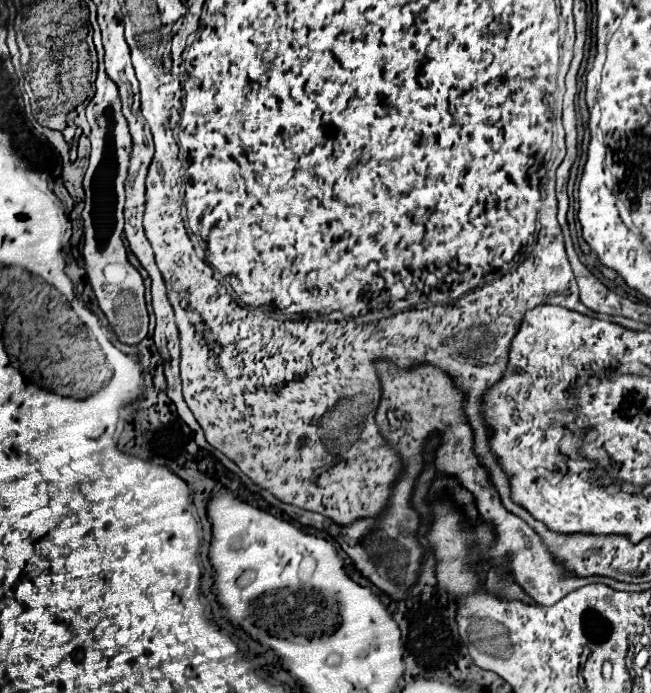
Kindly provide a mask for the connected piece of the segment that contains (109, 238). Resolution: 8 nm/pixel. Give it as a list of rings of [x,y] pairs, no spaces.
[[[102,57],[96,75],[96,93],[86,107],[86,117],[92,127],[90,131],[90,165],[84,175],[84,269],[86,277],[96,293],[98,305],[104,311],[110,327],[118,335],[122,343],[134,345],[144,339],[148,333],[148,315],[144,305],[144,283],[142,275],[130,265],[126,247],[122,243],[122,227],[124,227],[124,183],[128,177],[128,165],[132,157],[132,135],[128,129],[128,121],[122,115],[122,99],[118,85],[106,75]]]

